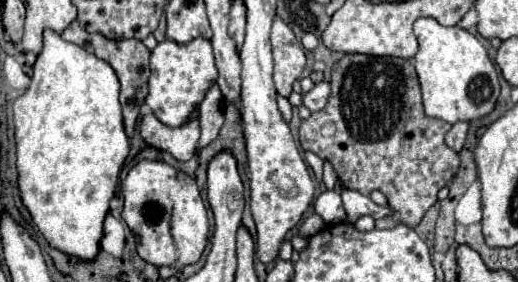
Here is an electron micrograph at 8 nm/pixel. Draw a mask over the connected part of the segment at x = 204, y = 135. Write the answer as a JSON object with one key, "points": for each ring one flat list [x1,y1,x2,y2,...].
{"points":[[217,85,209,89,199,107,199,123,201,123,199,147,207,147,219,135,219,129,223,125,223,95]]}

